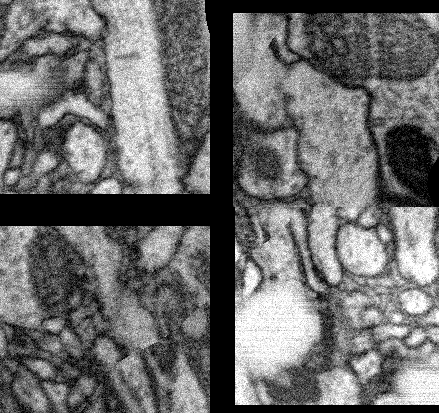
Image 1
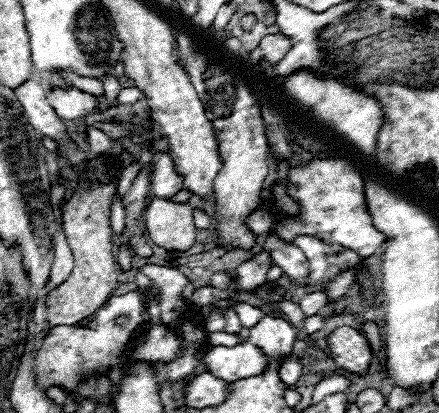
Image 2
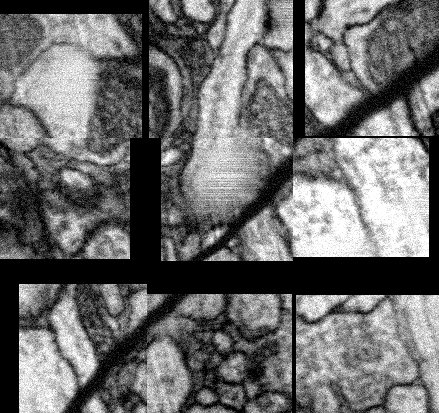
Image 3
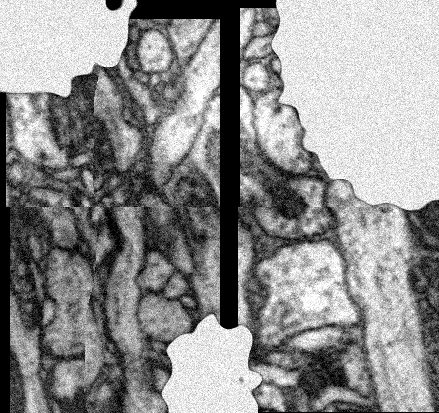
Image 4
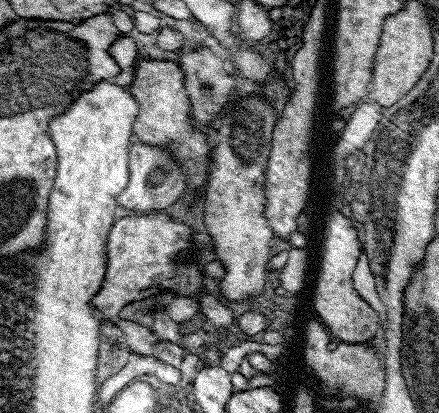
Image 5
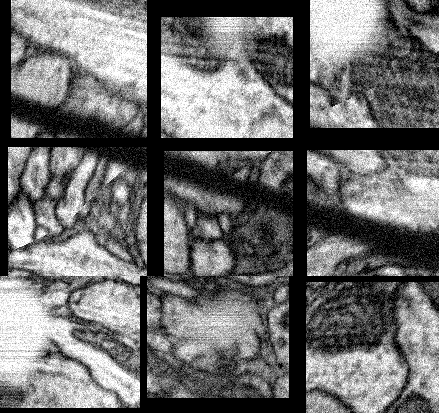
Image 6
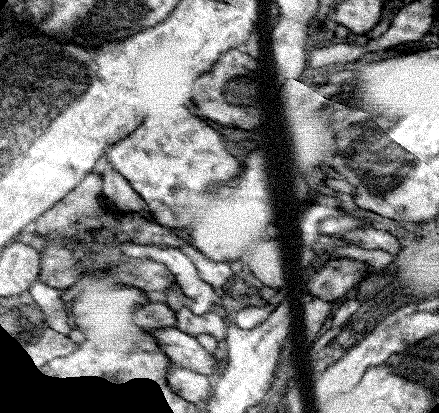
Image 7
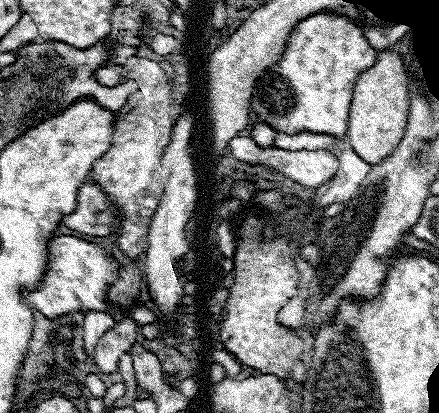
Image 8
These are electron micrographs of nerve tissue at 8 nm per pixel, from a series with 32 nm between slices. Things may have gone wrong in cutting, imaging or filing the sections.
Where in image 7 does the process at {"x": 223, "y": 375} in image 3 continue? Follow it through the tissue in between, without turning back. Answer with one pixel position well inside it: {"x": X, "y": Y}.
{"x": 201, "y": 296}

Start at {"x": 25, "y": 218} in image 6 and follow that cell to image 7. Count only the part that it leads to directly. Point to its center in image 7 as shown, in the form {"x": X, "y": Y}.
{"x": 182, "y": 349}

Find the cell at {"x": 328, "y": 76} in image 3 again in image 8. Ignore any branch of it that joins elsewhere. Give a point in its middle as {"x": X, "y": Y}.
{"x": 137, "y": 167}

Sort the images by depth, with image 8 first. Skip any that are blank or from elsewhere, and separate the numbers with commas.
8, 2, 5, 1, 4, 7, 6, 3

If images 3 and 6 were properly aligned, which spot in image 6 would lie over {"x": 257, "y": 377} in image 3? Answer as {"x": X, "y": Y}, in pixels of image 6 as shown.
{"x": 61, "y": 181}

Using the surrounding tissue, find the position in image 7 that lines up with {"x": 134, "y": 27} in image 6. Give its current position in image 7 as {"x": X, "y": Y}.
{"x": 27, "y": 157}

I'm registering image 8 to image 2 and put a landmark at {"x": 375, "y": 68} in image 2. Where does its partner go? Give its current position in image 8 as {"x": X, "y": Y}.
{"x": 18, "y": 118}

